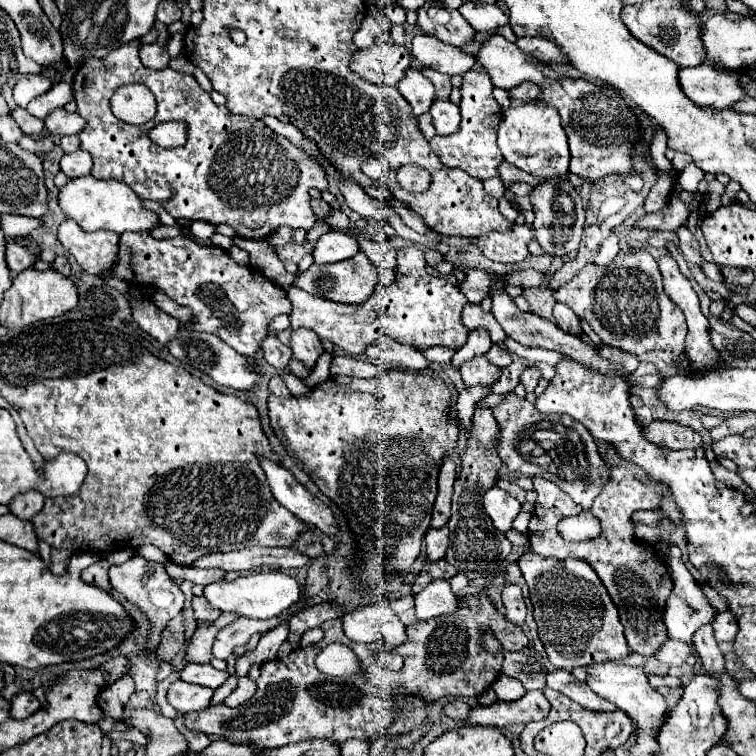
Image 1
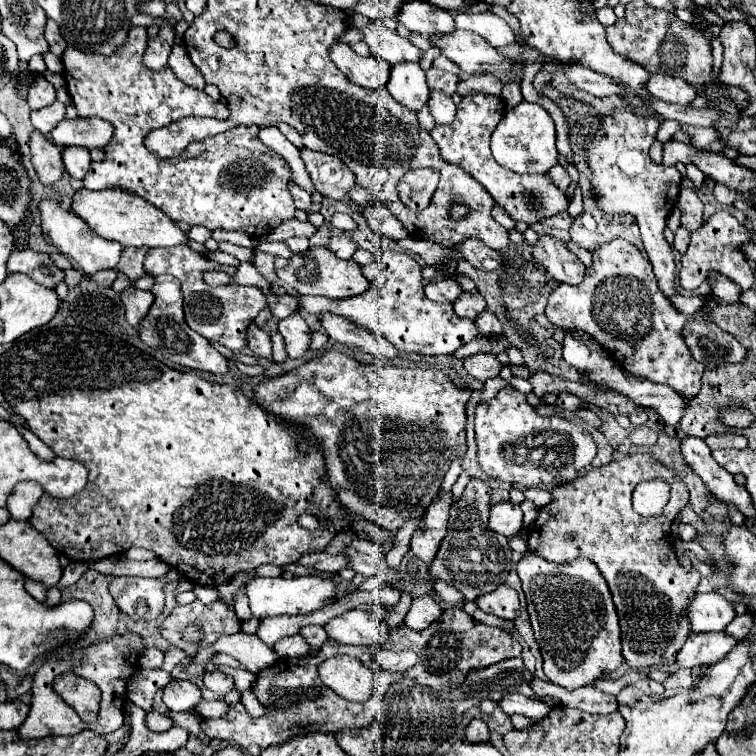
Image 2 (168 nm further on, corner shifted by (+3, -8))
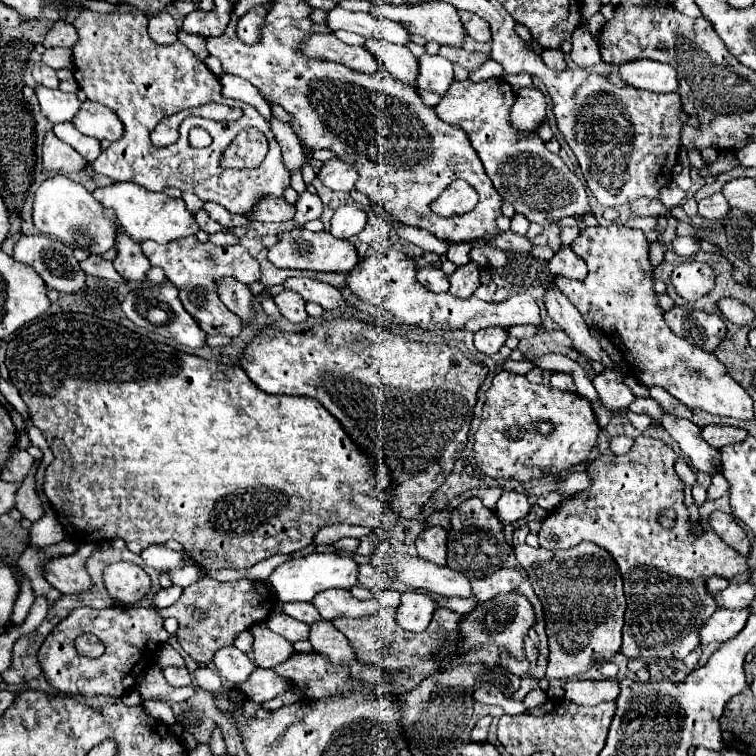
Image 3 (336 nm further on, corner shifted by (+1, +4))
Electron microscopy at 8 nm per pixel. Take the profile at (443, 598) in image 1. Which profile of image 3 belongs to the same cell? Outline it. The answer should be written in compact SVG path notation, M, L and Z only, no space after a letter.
M404 592L400 596L400 606L396 610L396 622L408 632L422 632L432 620L436 604L428 594Z

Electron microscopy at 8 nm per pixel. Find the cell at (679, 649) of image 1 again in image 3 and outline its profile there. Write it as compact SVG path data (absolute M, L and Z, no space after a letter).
M718 608L700 632L702 646L706 646L710 642L726 642L726 640L734 638L746 626L748 616L750 616L748 608L742 608L742 610Z

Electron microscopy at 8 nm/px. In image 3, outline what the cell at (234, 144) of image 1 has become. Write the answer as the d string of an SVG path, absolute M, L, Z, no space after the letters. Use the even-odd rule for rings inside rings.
M82 10L74 20L74 26L80 34L74 52L74 78L86 96L94 102L100 102L116 112L124 124L124 136L112 142L102 154L92 162L96 174L110 176L116 182L136 182L146 190L160 192L168 186L174 186L182 192L194 192L202 202L216 202L228 208L232 214L246 214L258 202L260 196L282 196L284 188L290 186L290 172L282 162L280 146L270 130L266 118L258 114L250 104L236 102L222 94L222 84L208 66L198 60L186 46L180 42L158 46L148 36L148 18L142 12L110 12L98 14L92 10ZM208 102L220 102L228 106L242 108L244 116L236 122L216 122L199 117L187 117L180 125L180 138L176 144L158 148L150 142L150 132L158 122L170 114L180 112L182 108L196 108ZM200 126L212 136L208 148L192 148L188 144L188 130ZM254 126L264 132L268 140L268 154L256 170L224 170L220 168L220 156L232 142L232 136L244 128Z

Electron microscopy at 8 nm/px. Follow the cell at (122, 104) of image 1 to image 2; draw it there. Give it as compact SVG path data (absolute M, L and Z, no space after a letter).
M74 118L62 120L52 132L50 140L56 146L82 146L82 148L104 148L114 128L102 118Z

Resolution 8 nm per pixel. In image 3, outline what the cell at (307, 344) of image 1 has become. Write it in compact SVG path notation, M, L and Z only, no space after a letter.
M284 290L284 292L280 292L278 296L274 296L274 302L276 302L276 306L280 308L282 316L288 318L290 322L294 322L294 324L306 322L306 318L308 318L308 314L306 314L306 310L304 310L304 304L306 304L306 302L304 302L302 296L298 296L296 292Z

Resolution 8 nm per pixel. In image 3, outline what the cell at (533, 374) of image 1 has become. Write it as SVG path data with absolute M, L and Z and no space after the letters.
M650 388L650 396L668 412L668 414L674 414L674 416L680 416L680 418L692 418L692 410L688 406L684 406L680 400L676 400L674 396L670 396L664 388Z

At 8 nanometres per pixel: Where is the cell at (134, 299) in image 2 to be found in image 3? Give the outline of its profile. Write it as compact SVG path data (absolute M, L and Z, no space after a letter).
M118 226L118 240L116 240L116 258L114 258L114 268L128 278L128 282L144 282L146 280L146 270L150 268L150 260L146 260L140 242L132 240L122 232Z

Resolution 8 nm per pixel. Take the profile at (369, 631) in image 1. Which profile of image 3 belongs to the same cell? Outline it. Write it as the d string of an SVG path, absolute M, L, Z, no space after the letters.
M340 588L318 592L318 596L314 596L312 604L324 620L334 620L338 616L362 618L362 616L372 616L378 610L376 598L356 600L348 590L340 590Z

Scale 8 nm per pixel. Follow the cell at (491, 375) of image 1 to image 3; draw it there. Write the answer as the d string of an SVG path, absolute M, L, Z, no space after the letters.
M490 326L474 334L474 344L484 354L496 354L508 338L508 330L502 326Z

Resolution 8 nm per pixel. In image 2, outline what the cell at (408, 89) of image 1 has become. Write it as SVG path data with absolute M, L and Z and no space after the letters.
M412 62L392 66L388 90L394 100L404 104L412 112L420 112L420 108L426 106L430 96L424 70L420 68L420 64Z

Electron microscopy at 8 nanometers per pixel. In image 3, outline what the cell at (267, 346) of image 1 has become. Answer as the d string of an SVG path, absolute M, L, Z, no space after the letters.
M222 278L218 280L218 298L222 304L238 314L242 320L252 318L252 292L246 284L234 280L234 278Z

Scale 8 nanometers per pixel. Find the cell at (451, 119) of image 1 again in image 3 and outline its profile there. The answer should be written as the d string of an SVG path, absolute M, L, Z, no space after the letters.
M422 54L418 58L418 88L444 96L454 78L452 62L442 56Z

